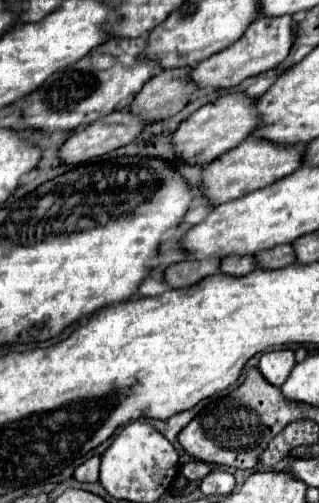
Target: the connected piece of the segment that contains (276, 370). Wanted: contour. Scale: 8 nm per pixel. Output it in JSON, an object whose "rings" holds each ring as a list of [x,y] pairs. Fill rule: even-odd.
{"rings":[[[273,350],[273,352],[265,352],[261,356],[259,370],[267,382],[271,382],[273,386],[279,386],[289,378],[295,364],[297,362],[295,362],[293,350]]]}

